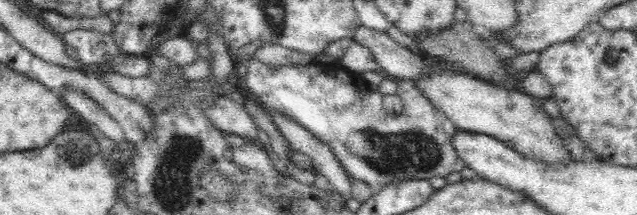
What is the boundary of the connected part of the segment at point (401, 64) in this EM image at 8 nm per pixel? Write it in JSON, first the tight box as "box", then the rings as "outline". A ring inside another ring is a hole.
{"box":[354,27,431,83],"outline":[[[359,27],[354,36],[355,42],[367,47],[380,67],[380,70],[394,80],[411,80],[414,83],[429,75],[431,60],[419,57],[411,50],[402,47],[385,33],[367,27]]]}

